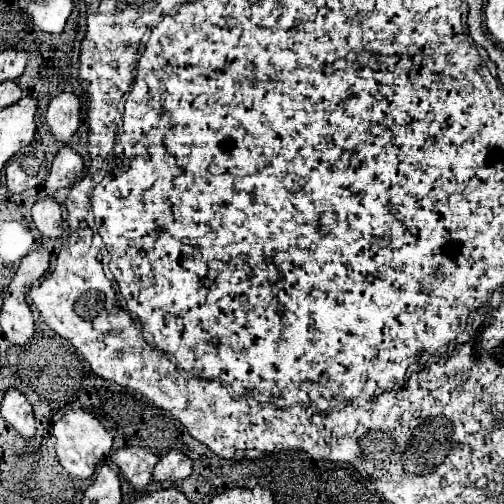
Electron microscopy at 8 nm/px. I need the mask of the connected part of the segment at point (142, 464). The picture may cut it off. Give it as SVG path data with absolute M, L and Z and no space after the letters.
M126 444L120 450L112 452L110 460L114 466L118 466L128 484L140 490L150 482L158 458L146 448Z

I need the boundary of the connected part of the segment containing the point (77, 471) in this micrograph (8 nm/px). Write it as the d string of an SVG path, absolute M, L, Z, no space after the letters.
M86 410L68 412L62 420L58 420L54 424L52 434L56 436L56 452L58 452L58 460L60 460L62 468L70 476L76 476L80 480L90 478L94 474L94 470L96 470L96 464L104 456L108 456L110 450L112 450L112 436L110 436L110 432L102 426L102 422L98 418L94 418Z

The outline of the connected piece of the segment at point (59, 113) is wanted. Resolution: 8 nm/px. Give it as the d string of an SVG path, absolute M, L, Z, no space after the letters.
M62 92L50 100L46 110L50 134L58 144L66 144L80 124L80 100L74 94Z

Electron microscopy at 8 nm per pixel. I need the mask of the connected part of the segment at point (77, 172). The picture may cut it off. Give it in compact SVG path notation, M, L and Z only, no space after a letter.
M62 148L52 162L50 174L44 184L44 192L48 196L52 196L60 188L72 186L74 182L78 182L82 178L82 168L84 168L82 156L72 148Z

